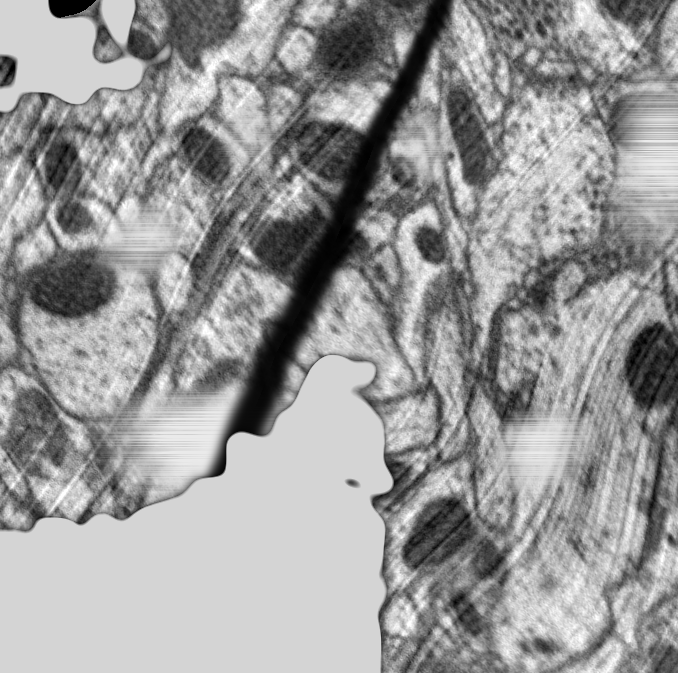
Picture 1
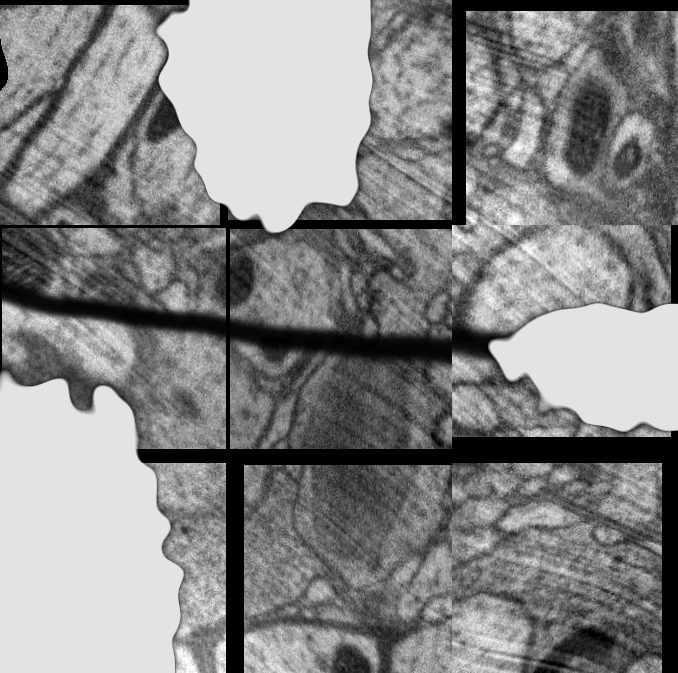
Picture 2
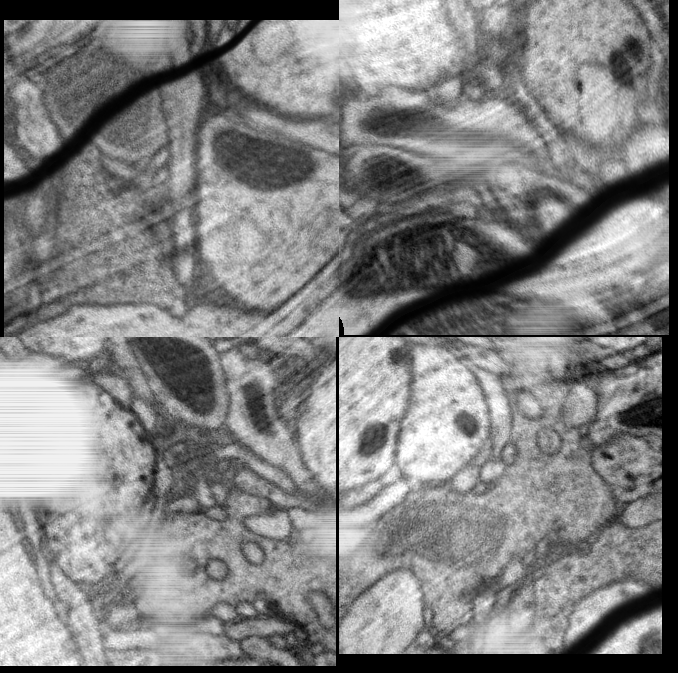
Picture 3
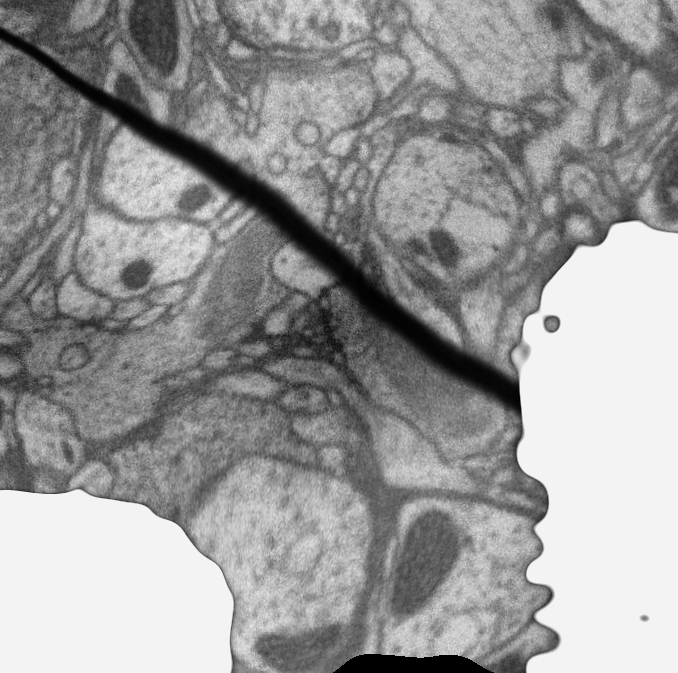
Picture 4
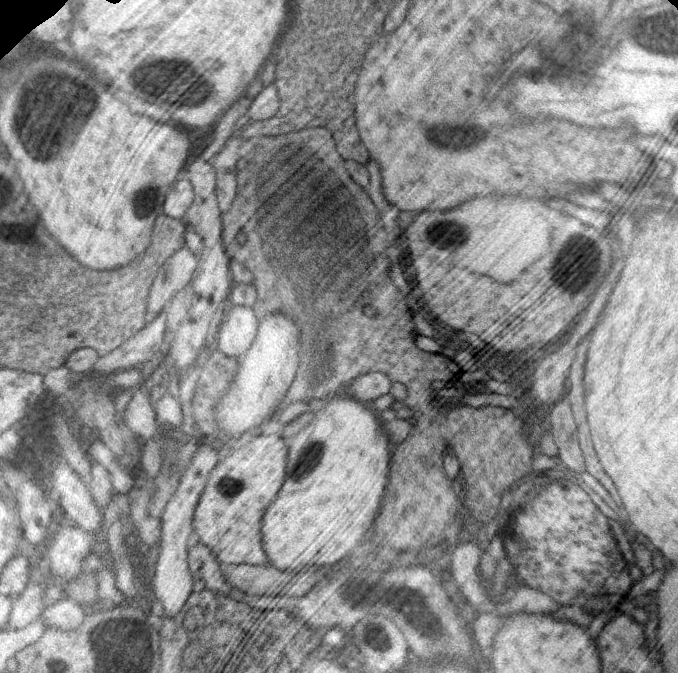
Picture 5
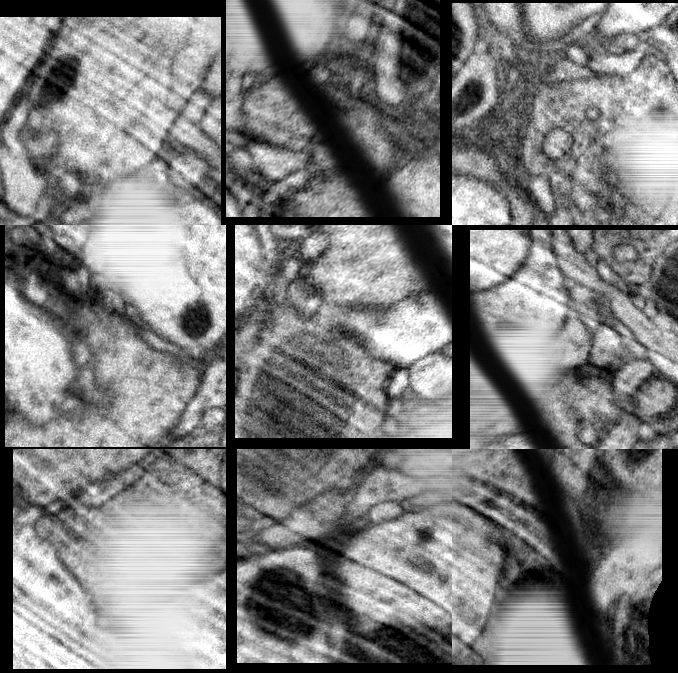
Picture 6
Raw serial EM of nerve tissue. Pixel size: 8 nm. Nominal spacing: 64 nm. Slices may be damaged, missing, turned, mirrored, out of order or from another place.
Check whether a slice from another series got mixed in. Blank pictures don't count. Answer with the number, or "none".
1

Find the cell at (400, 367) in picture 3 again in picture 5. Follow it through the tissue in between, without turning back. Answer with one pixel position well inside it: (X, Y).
(325, 506)

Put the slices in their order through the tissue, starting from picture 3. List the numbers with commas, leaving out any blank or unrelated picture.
3, 4, 6, 2, 5

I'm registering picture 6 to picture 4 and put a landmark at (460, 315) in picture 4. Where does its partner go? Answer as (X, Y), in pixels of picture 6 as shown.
(203, 363)

